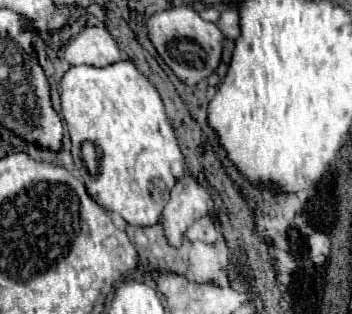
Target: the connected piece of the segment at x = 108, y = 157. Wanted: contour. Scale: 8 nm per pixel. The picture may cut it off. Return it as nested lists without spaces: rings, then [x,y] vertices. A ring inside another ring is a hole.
[[[118,61],[108,67],[78,65],[70,67],[64,73],[60,81],[60,101],[62,101],[62,117],[66,121],[66,129],[72,139],[74,167],[78,167],[76,171],[82,177],[88,195],[100,207],[116,211],[130,225],[136,227],[156,225],[174,183],[184,175],[184,157],[180,153],[174,129],[166,117],[162,99],[156,93],[154,85],[134,67],[132,61]],[[86,141],[94,143],[100,149],[100,153],[96,151],[96,171],[88,169],[84,155],[80,151]]]

